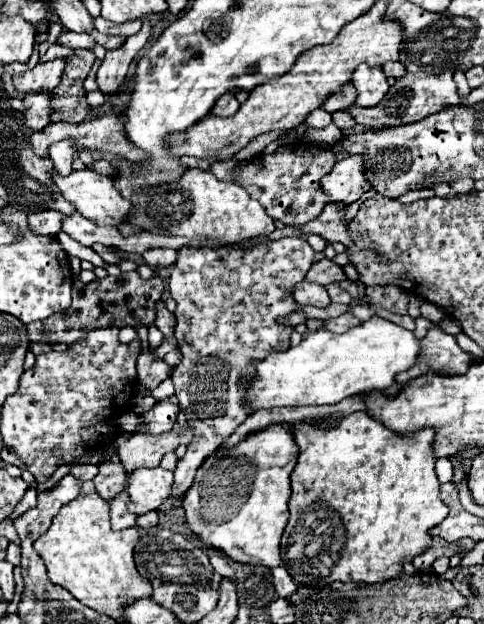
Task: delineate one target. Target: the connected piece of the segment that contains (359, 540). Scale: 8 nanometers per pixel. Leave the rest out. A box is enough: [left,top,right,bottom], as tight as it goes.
[281,411,449,587]

